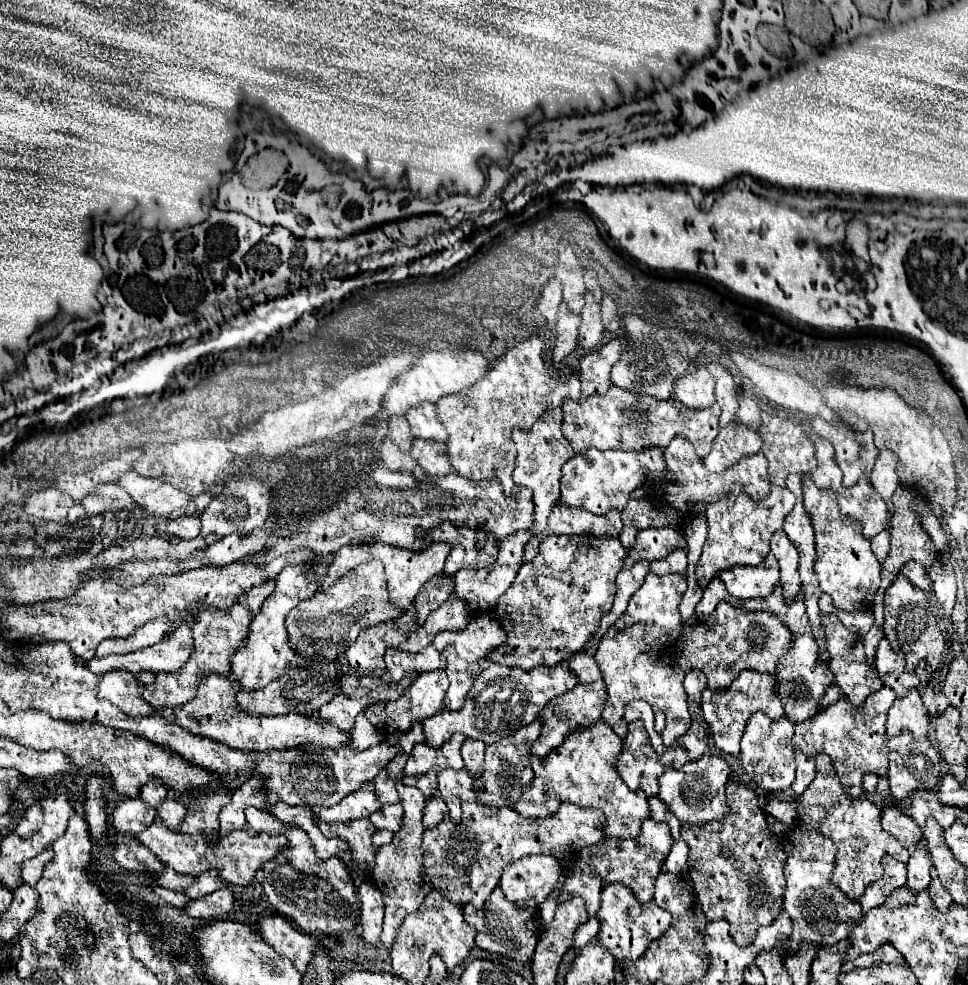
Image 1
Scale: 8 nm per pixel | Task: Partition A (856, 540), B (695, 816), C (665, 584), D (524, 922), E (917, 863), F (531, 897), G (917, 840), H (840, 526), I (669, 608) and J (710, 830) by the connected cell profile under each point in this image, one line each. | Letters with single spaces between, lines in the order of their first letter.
A H
B
C I
D
E
F
G
J

